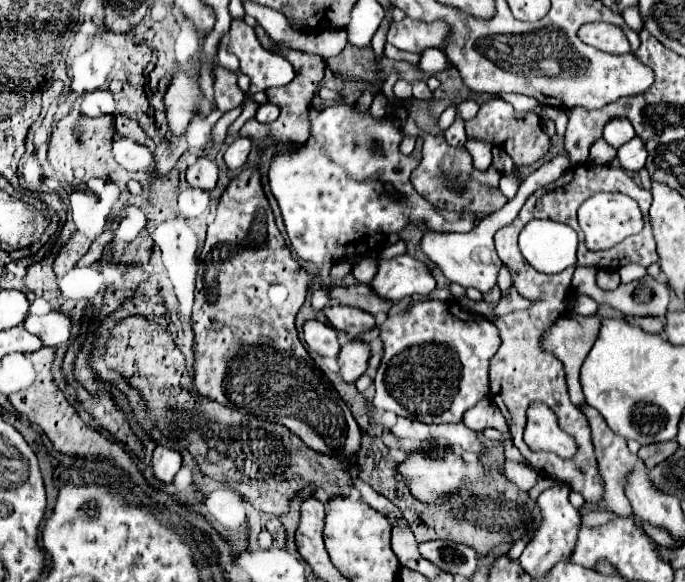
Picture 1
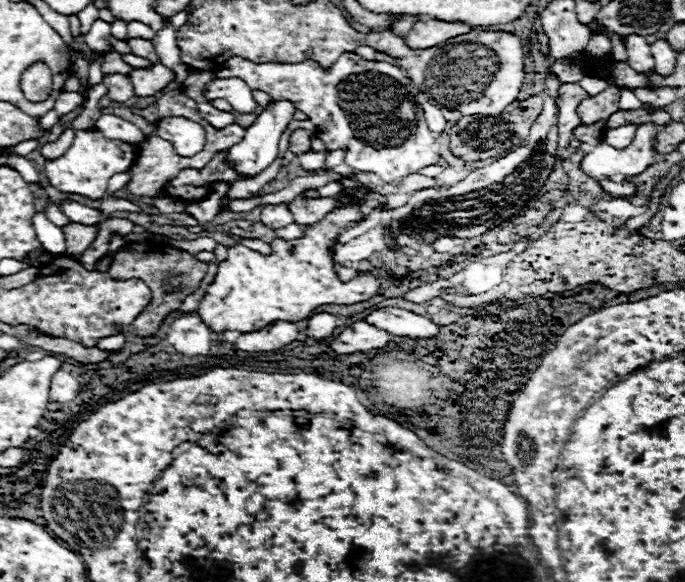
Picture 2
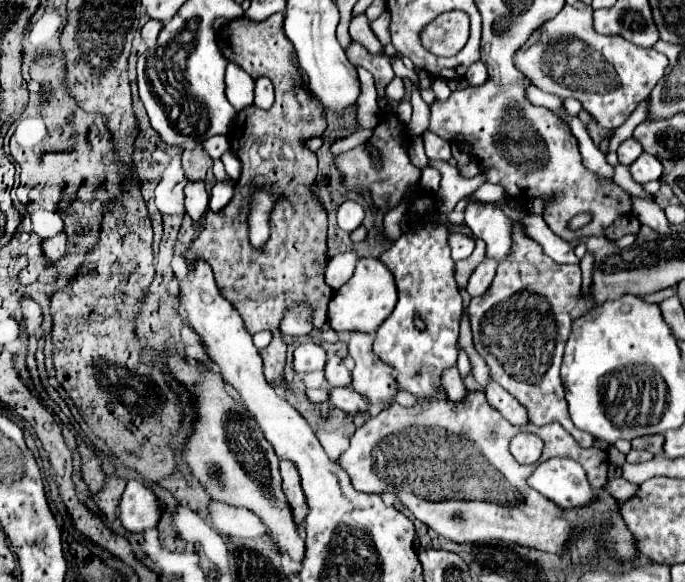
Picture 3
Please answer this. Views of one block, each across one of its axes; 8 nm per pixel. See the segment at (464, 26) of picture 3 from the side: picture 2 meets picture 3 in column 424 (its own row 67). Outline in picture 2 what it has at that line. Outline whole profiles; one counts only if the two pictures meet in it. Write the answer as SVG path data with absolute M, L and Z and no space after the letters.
M44 62L30 64L28 70L22 72L20 90L30 102L46 100L52 92L52 72Z

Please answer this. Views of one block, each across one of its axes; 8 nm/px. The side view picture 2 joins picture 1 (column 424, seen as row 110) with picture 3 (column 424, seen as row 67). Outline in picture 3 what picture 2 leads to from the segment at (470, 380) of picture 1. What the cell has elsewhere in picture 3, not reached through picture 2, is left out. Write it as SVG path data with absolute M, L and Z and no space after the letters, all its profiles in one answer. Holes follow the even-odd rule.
M430 218L414 232L402 234L380 256L386 268L394 274L398 286L398 304L388 320L384 320L384 324L378 328L374 352L396 370L398 388L420 398L436 396L436 388L440 388L440 372L444 368L456 366L458 356L456 340L462 316L462 298L454 280L454 260L450 256L448 230L448 224ZM436 252L442 252L442 260L436 260L440 258ZM414 314L420 314L420 318L426 322L424 332L414 328Z

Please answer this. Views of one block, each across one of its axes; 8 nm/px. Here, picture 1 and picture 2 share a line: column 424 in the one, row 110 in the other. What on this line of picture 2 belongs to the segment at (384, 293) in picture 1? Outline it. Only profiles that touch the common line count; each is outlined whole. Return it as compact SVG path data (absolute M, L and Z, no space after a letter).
M280 100L280 102L274 102L270 104L260 116L258 120L246 128L246 136L242 142L238 142L236 146L230 148L230 154L228 154L228 162L230 166L238 172L238 174L244 174L248 178L254 178L258 176L262 170L266 170L278 156L278 140L282 136L282 132L288 128L288 124L292 122L294 118L294 106L288 104L286 100Z

